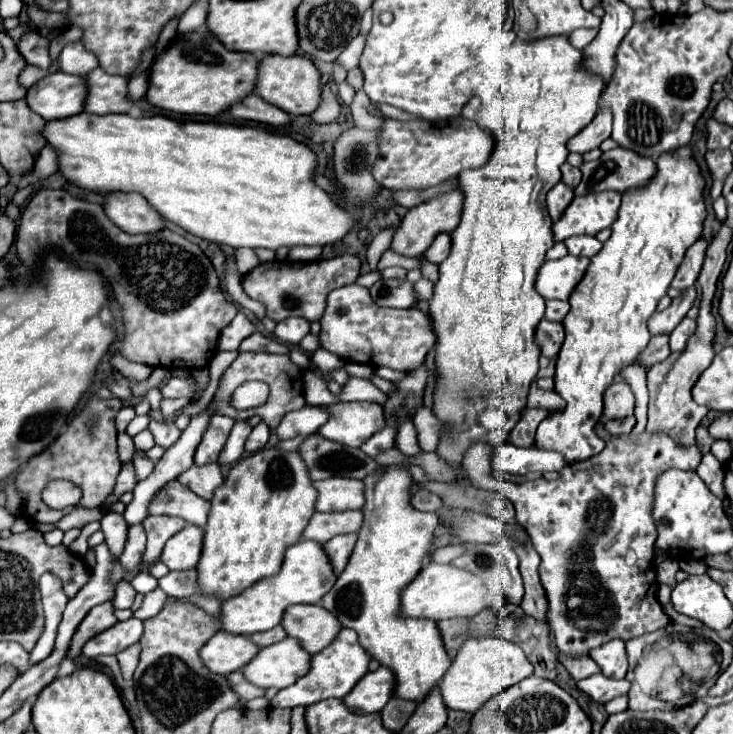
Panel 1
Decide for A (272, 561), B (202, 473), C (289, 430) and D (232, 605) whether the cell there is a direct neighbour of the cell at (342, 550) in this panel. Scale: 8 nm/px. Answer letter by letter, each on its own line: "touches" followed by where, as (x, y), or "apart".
A: apart
B: apart
C: apart
D: touches (329, 559)

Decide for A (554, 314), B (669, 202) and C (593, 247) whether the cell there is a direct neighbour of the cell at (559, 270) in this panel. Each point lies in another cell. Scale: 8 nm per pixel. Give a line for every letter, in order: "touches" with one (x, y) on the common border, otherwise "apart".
A: touches (556, 299)
B: touches (580, 279)
C: touches (578, 256)

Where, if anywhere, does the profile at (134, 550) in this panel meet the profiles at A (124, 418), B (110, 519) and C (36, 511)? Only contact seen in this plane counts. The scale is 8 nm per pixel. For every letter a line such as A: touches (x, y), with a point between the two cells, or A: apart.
A: apart
B: touches (124, 544)
C: apart

